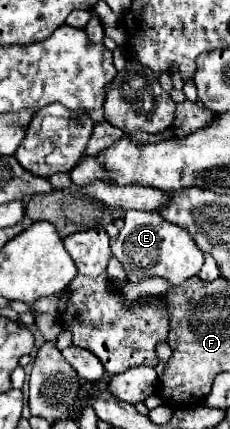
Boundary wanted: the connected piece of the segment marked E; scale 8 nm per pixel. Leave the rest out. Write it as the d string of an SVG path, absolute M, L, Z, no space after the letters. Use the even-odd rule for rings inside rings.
M126 211L124 227L118 237L112 241L112 255L122 263L124 271L130 275L130 281L136 283L136 273L146 271L148 277L164 277L170 285L180 285L186 279L198 275L204 255L192 241L192 237L174 223L168 223L160 213L144 211Z

